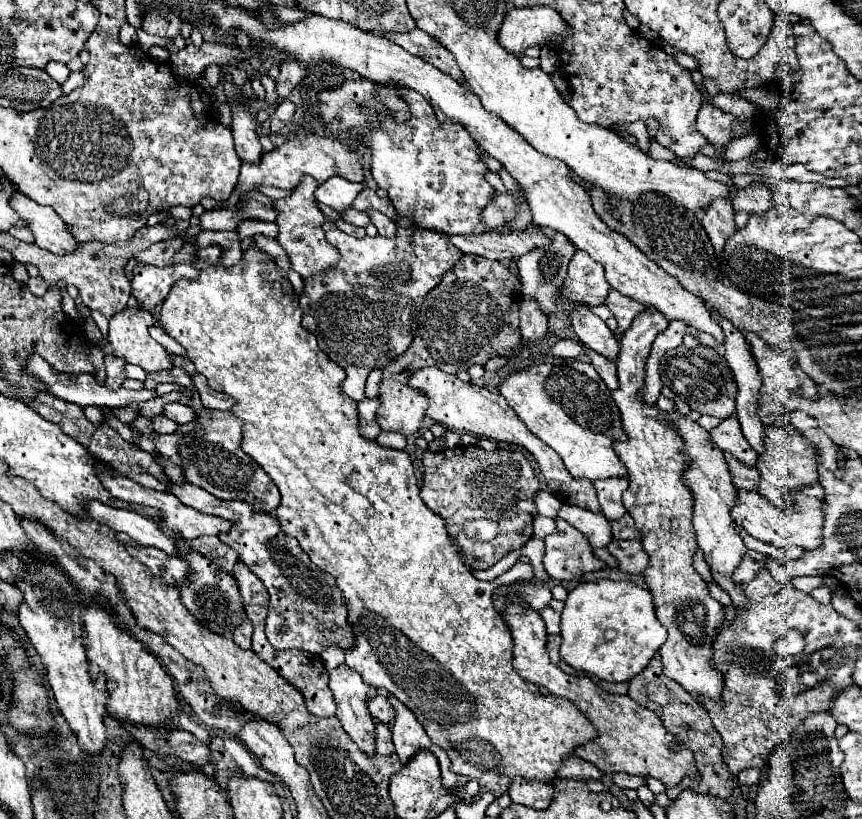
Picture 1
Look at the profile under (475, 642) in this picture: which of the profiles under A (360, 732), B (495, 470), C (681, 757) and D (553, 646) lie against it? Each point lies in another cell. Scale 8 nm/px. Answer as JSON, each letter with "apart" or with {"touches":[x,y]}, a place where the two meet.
{"A":{"touches":[358,673]},"B":{"touches":[446,529]},"C":{"touches":[583,715]},"D":"apart"}

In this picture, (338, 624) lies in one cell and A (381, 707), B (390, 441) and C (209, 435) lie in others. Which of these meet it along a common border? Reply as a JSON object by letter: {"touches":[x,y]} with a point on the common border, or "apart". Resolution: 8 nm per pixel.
{"A":"apart","B":"apart","C":{"touches":[230,499]}}

